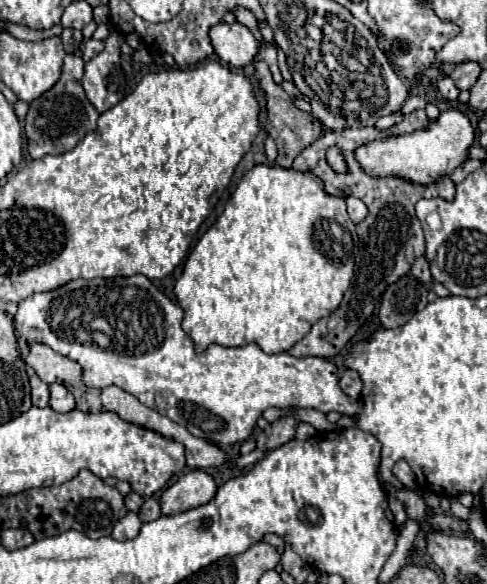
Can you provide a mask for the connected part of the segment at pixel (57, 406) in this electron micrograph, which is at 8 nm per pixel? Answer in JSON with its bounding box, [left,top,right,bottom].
[50,384,74,412]

